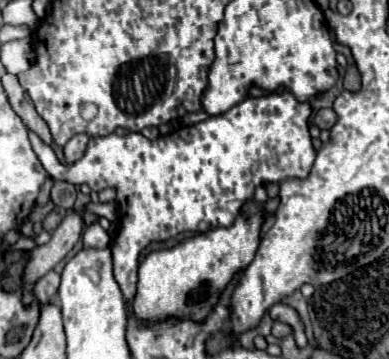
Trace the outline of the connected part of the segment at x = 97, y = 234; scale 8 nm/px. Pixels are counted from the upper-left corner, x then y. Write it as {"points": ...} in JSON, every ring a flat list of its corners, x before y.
{"points":[[93,224,83,232,83,248,107,248,109,246,109,234,99,226]]}

